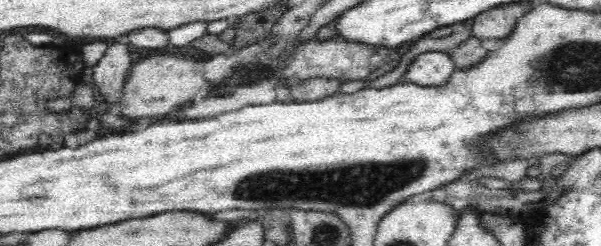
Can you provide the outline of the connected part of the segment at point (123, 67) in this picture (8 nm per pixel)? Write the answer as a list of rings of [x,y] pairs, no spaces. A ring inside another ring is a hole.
[[[113,42],[107,45],[103,56],[95,62],[93,67],[92,80],[98,90],[109,103],[117,96],[121,84],[125,82],[128,72],[135,60],[131,60],[133,47],[123,42]]]

